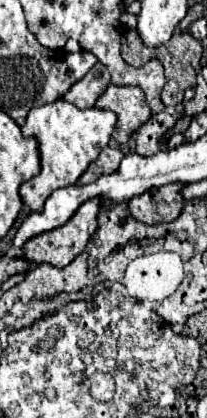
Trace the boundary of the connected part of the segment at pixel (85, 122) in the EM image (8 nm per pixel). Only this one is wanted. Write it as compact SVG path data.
M63 98L33 108L27 116L27 122L21 128L21 134L25 138L35 138L39 146L39 158L41 158L41 172L39 176L31 178L19 188L19 196L25 206L31 208L31 212L41 212L45 200L51 196L53 190L73 186L79 176L87 170L87 166L97 160L99 152L109 144L109 138L115 130L117 116L113 112L103 112L97 108L89 110L77 110L73 104L65 102Z

